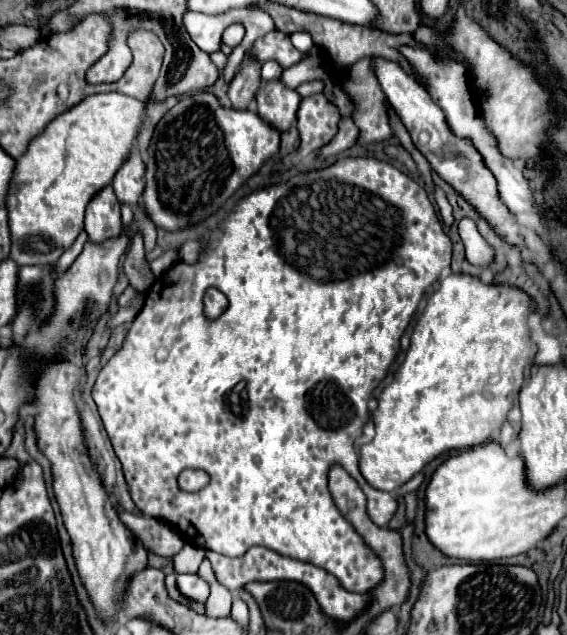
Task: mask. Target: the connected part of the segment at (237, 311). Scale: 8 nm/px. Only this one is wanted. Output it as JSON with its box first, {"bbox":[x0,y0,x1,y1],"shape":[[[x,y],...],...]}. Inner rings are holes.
{"bbox":[92,157,452,594],"shape":[[[372,157],[342,158],[330,168],[298,174],[286,184],[254,192],[248,198],[240,200],[234,212],[224,220],[224,224],[218,230],[206,234],[204,240],[208,240],[210,244],[198,264],[188,266],[184,262],[178,262],[150,286],[146,294],[146,304],[134,318],[122,348],[100,370],[92,390],[92,398],[98,406],[114,452],[122,462],[132,500],[146,516],[160,518],[172,524],[180,534],[186,534],[188,542],[200,548],[216,550],[224,556],[242,556],[250,546],[266,546],[282,556],[320,566],[334,574],[344,588],[362,594],[380,582],[382,564],[374,556],[374,552],[364,546],[362,538],[337,510],[326,484],[328,466],[338,462],[348,470],[348,474],[354,476],[354,480],[366,494],[366,510],[370,520],[378,526],[386,526],[396,512],[396,498],[388,492],[372,488],[364,480],[358,470],[358,454],[354,450],[354,440],[362,434],[362,428],[370,418],[368,400],[372,398],[374,388],[386,378],[390,366],[394,364],[396,354],[400,352],[400,338],[408,328],[408,322],[414,316],[424,292],[444,274],[450,274],[452,242],[444,232],[442,222],[436,216],[436,210],[428,200],[424,188],[420,188],[412,178],[408,178],[388,162],[380,162]],[[208,286],[218,288],[228,298],[228,308],[216,320],[210,320],[204,314],[202,298]],[[184,468],[206,470],[210,474],[210,484],[200,492],[182,492],[176,484],[176,478]]]}

